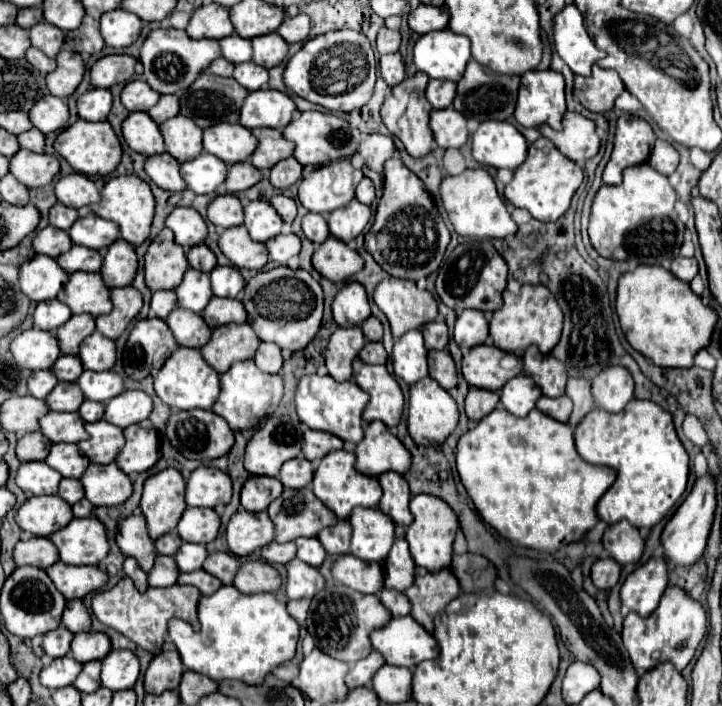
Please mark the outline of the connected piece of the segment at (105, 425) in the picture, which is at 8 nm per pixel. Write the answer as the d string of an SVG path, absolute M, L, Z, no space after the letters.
M100 420L100 422L86 424L86 432L90 434L90 438L84 442L78 442L78 448L82 450L82 454L86 454L94 464L114 462L118 450L124 446L122 428L106 420Z

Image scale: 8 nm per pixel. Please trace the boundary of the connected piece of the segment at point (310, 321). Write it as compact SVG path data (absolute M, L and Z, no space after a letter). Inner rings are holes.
M286 266L268 270L268 272L258 272L256 276L250 278L246 290L244 290L244 308L248 312L248 324L252 326L252 330L256 332L256 336L262 342L274 342L278 344L282 350L290 350L290 352L298 352L304 350L308 346L308 342L316 336L320 322L322 322L322 288L320 284L312 278L310 272L306 270L290 270Z

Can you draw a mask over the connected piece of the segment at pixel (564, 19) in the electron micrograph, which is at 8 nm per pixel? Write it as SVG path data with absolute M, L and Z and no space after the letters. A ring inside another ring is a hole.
M576 4L564 6L564 10L554 16L554 48L570 70L580 76L588 76L592 64L606 56L606 52L598 50L590 40Z

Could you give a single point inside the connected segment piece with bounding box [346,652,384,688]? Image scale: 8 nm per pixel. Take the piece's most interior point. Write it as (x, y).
(361, 673)

